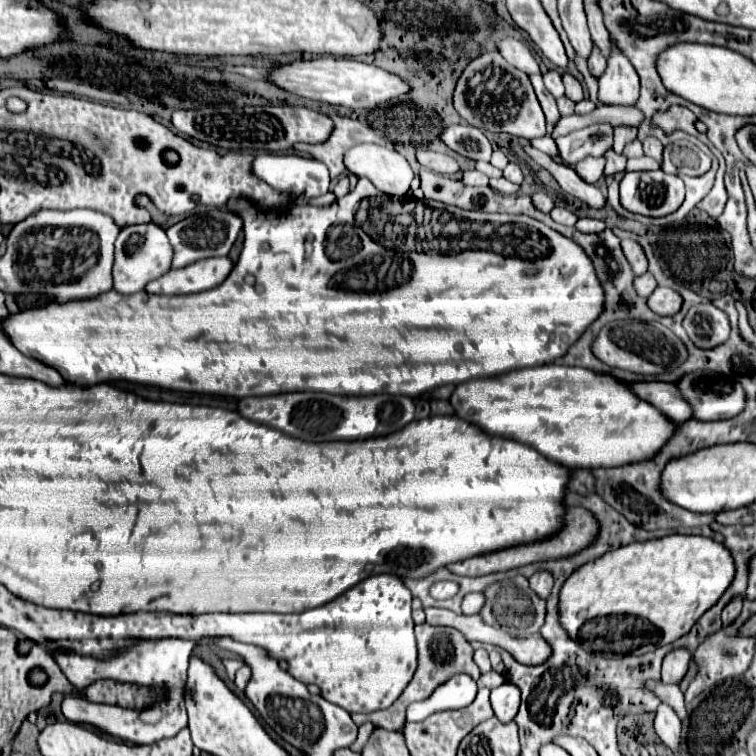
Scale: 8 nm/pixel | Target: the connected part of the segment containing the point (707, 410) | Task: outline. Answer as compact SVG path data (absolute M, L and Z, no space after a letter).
M686 372L680 376L678 386L682 390L682 396L692 404L694 418L698 420L726 420L738 416L746 408L746 390L738 380L728 378L716 378L712 374L698 374L698 372Z

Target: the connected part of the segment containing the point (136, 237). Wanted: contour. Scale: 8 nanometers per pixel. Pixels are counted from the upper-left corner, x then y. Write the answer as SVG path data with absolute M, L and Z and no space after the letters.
M156 224L126 226L116 238L116 260L114 260L114 290L120 294L136 294L146 288L148 282L160 278L170 270L172 246L166 232Z

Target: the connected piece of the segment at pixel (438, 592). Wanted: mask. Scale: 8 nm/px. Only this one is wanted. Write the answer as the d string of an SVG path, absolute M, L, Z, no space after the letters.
M436 582L430 588L430 594L436 600L446 600L446 598L454 598L458 594L458 590L460 590L460 586L454 582Z

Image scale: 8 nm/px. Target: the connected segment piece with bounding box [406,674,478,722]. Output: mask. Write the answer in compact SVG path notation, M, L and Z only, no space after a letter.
M456 674L454 678L450 678L442 686L438 686L430 694L430 698L420 700L420 702L412 702L406 710L406 720L418 722L418 720L428 718L434 712L464 708L464 706L474 702L476 690L478 690L478 686L470 676Z

